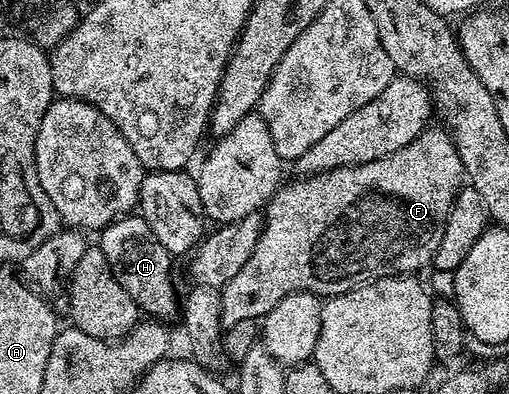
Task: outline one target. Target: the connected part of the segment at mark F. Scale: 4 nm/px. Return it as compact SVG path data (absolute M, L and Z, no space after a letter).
M427 127L408 147L400 147L400 151L392 151L392 155L294 180L298 181L287 180L278 186L270 204L265 206L262 234L252 255L248 255L244 267L220 290L223 326L240 323L240 319L258 321L266 317L284 295L347 293L377 277L417 274L417 269L433 262L436 247L440 247L440 239L444 239L450 207L464 185L464 170L449 132L442 127Z

